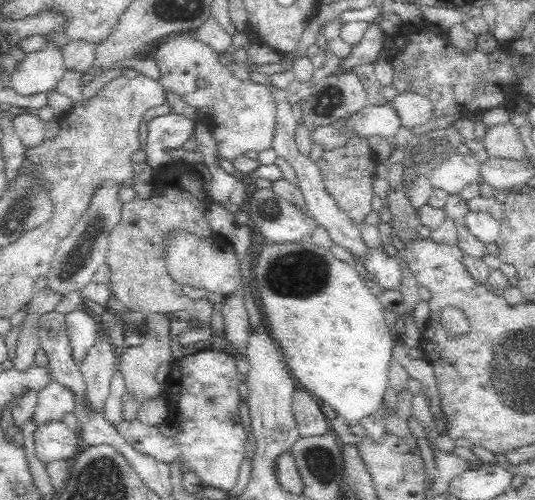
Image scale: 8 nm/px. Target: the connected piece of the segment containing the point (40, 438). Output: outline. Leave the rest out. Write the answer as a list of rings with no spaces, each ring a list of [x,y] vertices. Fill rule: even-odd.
[[[62,421],[39,425],[34,434],[36,457],[44,463],[66,460],[78,453],[79,432],[71,431]]]

